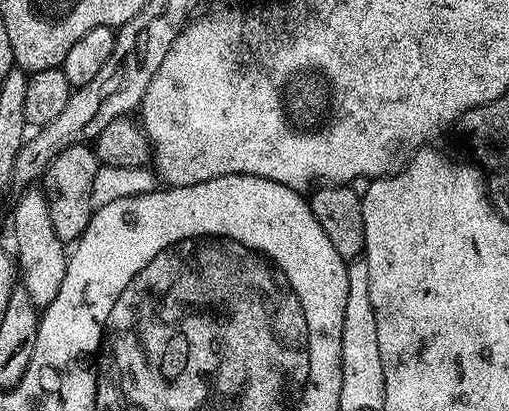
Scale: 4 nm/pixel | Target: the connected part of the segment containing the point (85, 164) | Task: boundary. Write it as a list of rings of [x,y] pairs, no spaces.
[[[89,143],[73,144],[52,157],[41,177],[40,184],[52,210],[52,226],[56,230],[56,238],[60,238],[67,246],[73,245],[82,237],[88,222],[94,216],[96,205],[92,198],[92,186],[96,182],[99,167],[98,155]]]

